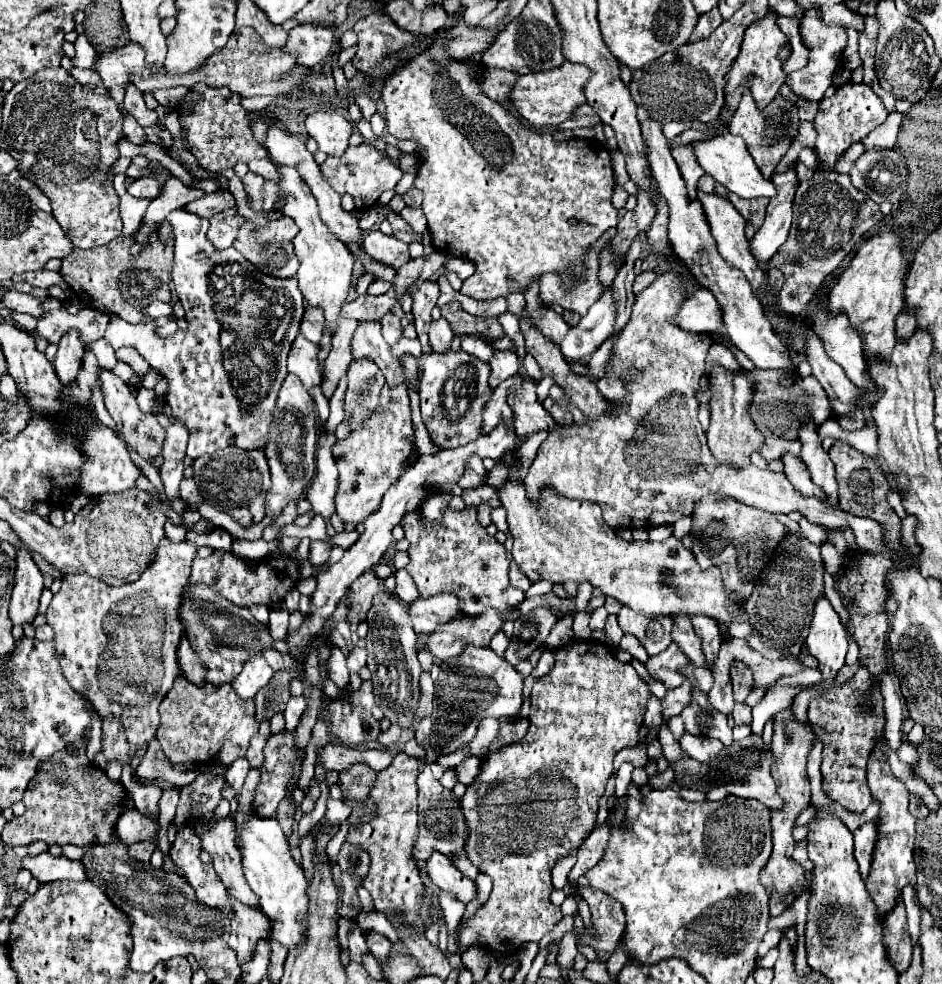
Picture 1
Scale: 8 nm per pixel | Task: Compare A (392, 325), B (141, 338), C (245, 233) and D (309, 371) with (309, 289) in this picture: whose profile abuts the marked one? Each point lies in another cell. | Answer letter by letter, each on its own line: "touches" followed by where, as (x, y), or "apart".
A: apart
B: touches (299, 290)
C: touches (292, 241)
D: touches (317, 360)

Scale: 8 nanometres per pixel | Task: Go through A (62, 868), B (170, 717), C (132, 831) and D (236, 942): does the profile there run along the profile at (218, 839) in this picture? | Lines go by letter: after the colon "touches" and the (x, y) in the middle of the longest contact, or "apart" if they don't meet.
A: apart
B: apart
C: apart
D: touches (242, 903)

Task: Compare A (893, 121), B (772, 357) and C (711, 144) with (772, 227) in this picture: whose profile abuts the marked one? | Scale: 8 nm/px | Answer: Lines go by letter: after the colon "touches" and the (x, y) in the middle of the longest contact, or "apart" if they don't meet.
A: apart
B: apart
C: touches (775, 188)

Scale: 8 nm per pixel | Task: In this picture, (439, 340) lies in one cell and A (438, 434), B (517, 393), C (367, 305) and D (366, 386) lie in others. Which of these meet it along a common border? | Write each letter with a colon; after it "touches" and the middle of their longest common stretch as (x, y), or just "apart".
A: touches (441, 352)
B: apart
C: apart
D: apart

